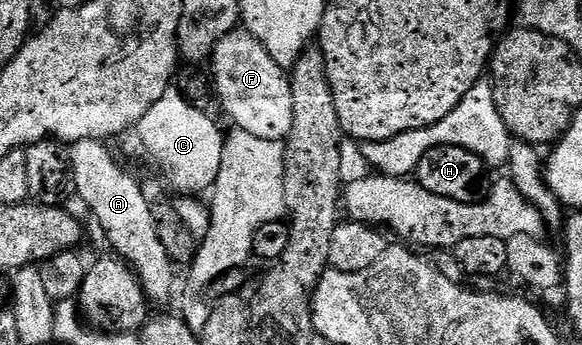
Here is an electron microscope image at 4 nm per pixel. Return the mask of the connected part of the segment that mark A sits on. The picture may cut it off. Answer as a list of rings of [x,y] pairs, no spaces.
[[[93,138],[92,140],[80,140],[69,147],[70,163],[74,169],[76,180],[76,194],[88,209],[94,210],[94,218],[102,225],[106,238],[115,255],[129,262],[134,273],[137,274],[142,290],[151,303],[166,302],[174,294],[174,271],[176,265],[164,250],[157,231],[157,222],[153,219],[152,208],[144,200],[142,183],[138,178],[134,179],[124,167],[118,163],[118,158],[109,150],[105,141]]]

